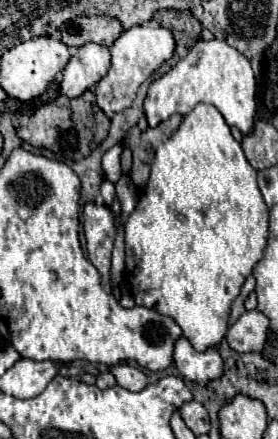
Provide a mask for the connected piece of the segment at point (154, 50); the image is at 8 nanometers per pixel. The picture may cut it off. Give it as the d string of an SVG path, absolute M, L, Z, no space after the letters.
M149 22L145 26L135 26L135 28L125 30L121 34L121 38L117 38L117 42L111 46L111 54L113 54L111 70L95 86L97 106L107 116L113 116L117 112L123 112L123 110L127 110L133 104L139 86L157 68L161 68L163 62L167 62L167 60L173 58L173 54L175 54L175 40L173 40L173 34L167 28L163 28L163 26L155 24L155 22Z

